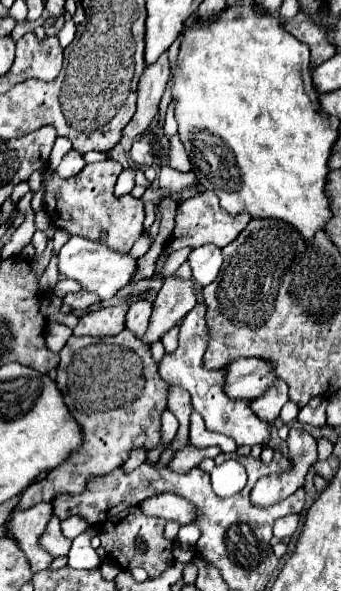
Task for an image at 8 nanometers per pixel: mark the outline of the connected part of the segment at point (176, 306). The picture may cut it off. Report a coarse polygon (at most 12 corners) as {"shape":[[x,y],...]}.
{"shape":[[165,278],[141,340],[159,342],[197,300],[191,280]]}

